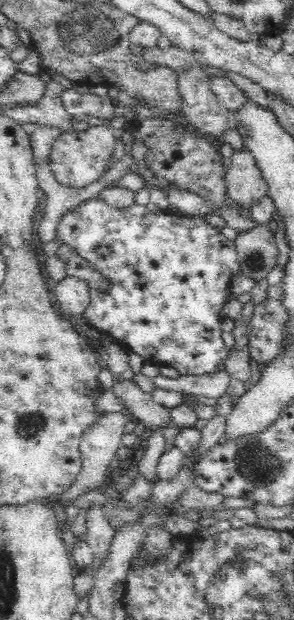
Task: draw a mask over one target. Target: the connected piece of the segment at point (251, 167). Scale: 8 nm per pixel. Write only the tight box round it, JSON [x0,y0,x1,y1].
[224,148,269,209]

